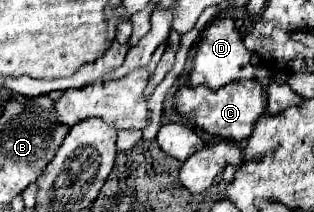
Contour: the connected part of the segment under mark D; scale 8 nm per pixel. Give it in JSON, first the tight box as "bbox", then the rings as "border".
{"bbox":[191,18,271,90],"border":[[[215,18],[203,32],[201,44],[193,62],[191,70],[191,84],[193,86],[209,86],[211,90],[219,90],[221,86],[235,82],[235,80],[251,80],[251,78],[269,78],[271,72],[267,66],[251,64],[251,52],[243,48],[243,36],[235,28],[235,22],[231,18]]]}

